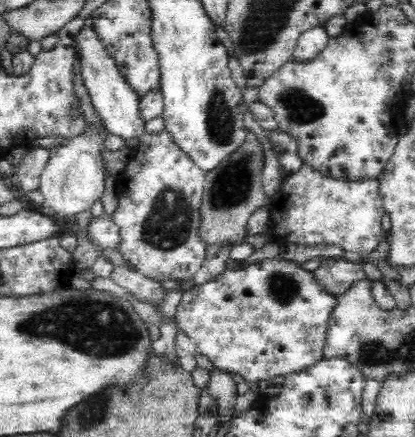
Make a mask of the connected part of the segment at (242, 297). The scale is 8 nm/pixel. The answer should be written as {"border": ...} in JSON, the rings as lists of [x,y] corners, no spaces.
{"border":[[[282,254],[268,258],[254,261],[245,267],[238,266],[238,269],[225,269],[220,275],[213,280],[204,284],[191,287],[184,296],[182,296],[180,305],[178,306],[177,320],[179,329],[182,330],[196,346],[196,349],[204,357],[208,357],[212,361],[214,367],[219,367],[224,371],[230,373],[238,373],[242,375],[243,379],[248,381],[262,381],[269,378],[276,377],[276,375],[288,375],[289,373],[298,373],[302,369],[309,368],[311,365],[317,364],[318,361],[324,359],[324,346],[326,345],[328,324],[330,318],[333,316],[334,308],[338,305],[338,295],[330,293],[325,289],[325,285],[321,284],[321,278],[317,277],[317,270],[309,271],[302,267],[302,263],[296,263],[283,258]]]}

